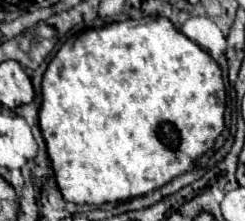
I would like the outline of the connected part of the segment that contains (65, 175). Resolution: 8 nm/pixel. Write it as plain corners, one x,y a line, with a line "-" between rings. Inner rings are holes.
167,17
127,19
73,35
57,51
43,75
43,103
39,111
39,127
63,199
77,205
125,201
147,195
187,173
213,147
225,127
225,107
219,97
225,97
221,67
-
161,123
175,125
179,133
177,147
167,147
157,137

